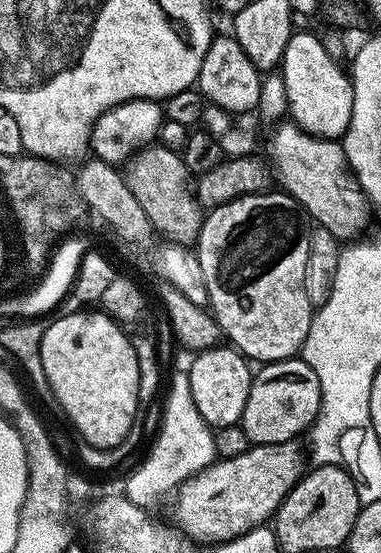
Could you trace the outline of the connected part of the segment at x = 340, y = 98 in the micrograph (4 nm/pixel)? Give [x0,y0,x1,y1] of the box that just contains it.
[281,31,353,140]

